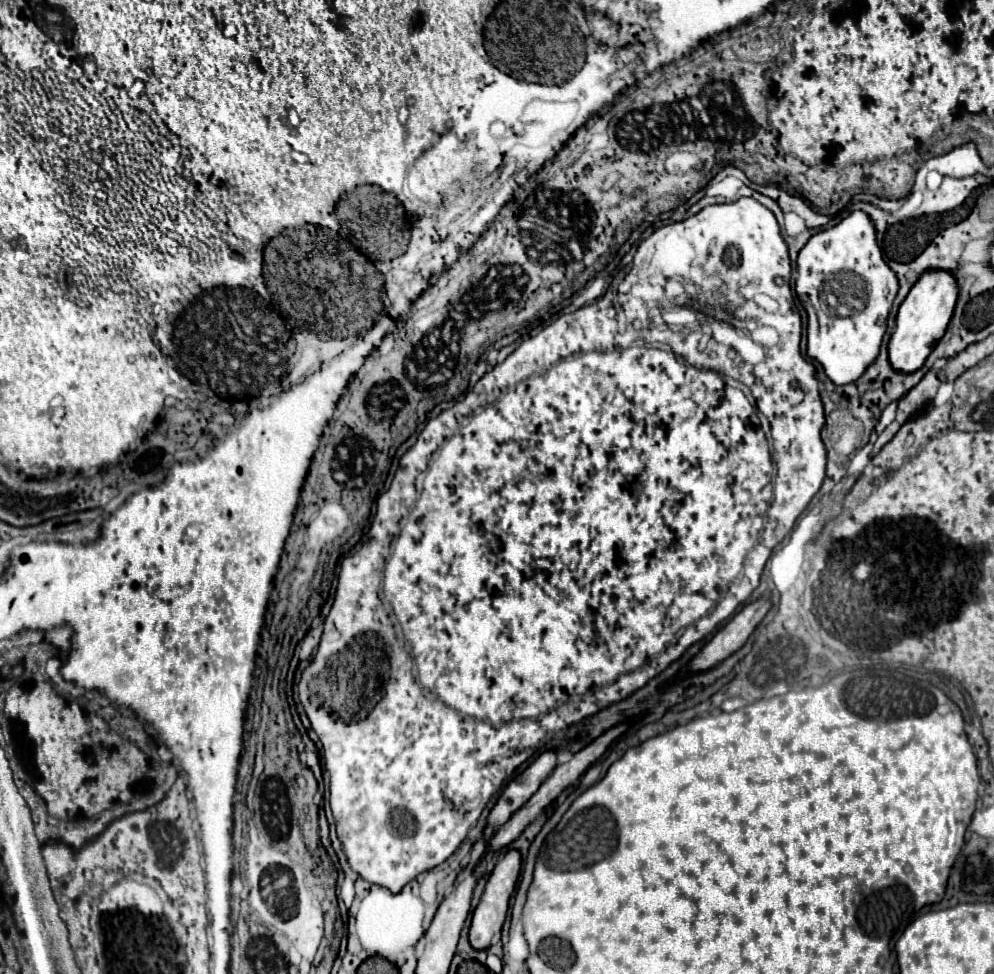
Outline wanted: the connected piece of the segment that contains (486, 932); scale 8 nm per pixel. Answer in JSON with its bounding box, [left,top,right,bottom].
[468,850,520,950]

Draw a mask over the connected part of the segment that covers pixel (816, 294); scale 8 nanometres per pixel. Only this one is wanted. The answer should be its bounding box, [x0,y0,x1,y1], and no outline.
[796,210,896,384]

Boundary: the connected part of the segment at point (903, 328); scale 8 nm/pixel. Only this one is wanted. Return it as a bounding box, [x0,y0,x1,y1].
[888,272,958,374]

